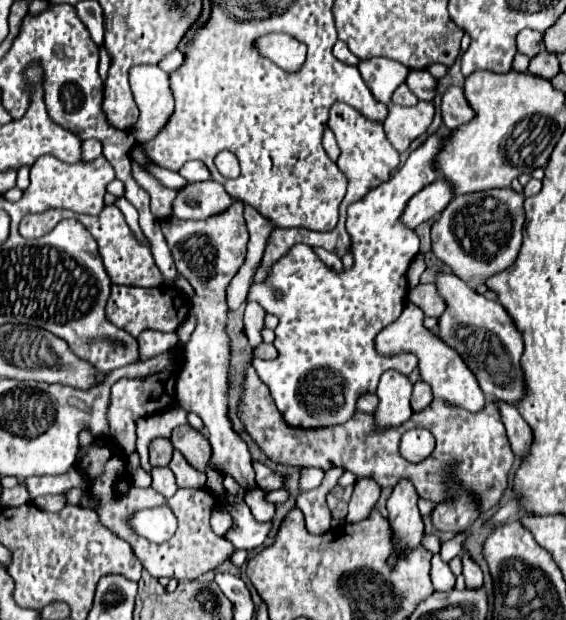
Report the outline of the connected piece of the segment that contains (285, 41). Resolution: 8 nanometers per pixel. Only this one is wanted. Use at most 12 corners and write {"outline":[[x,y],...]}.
{"outline":[[264,34],[254,48],[282,70],[298,70],[306,46],[286,34]]}

